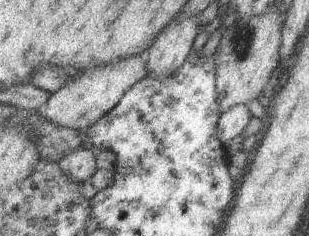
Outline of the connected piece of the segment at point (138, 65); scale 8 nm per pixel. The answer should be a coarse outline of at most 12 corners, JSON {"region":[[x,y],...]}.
{"region":[[145,56],[92,67],[41,116],[88,130],[148,77]]}

